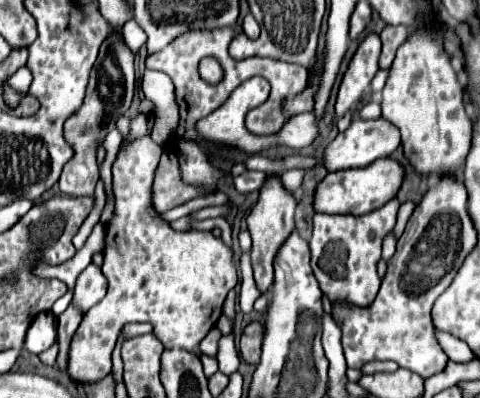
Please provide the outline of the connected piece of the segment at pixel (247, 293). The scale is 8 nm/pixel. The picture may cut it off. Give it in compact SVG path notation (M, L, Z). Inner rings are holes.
M244 253L244 255L238 257L238 265L240 265L240 285L242 285L242 287L240 287L240 307L242 307L244 313L250 313L254 301L256 301L262 293L256 289L252 277L248 275L248 265L250 265L250 255L248 255L248 253Z

